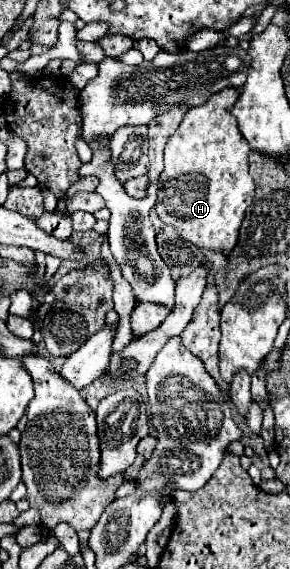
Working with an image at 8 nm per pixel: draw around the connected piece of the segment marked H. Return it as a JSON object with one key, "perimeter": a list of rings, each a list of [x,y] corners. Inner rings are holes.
{"perimeter":[[[227,87],[209,97],[207,103],[191,107],[187,111],[179,129],[171,135],[171,139],[165,145],[165,169],[161,173],[159,199],[155,203],[161,221],[173,225],[183,239],[189,239],[197,247],[213,249],[223,255],[231,251],[237,243],[245,209],[251,205],[255,195],[255,183],[249,177],[249,143],[243,139],[237,127],[237,119],[231,115],[231,107],[237,99],[239,91]]]}

